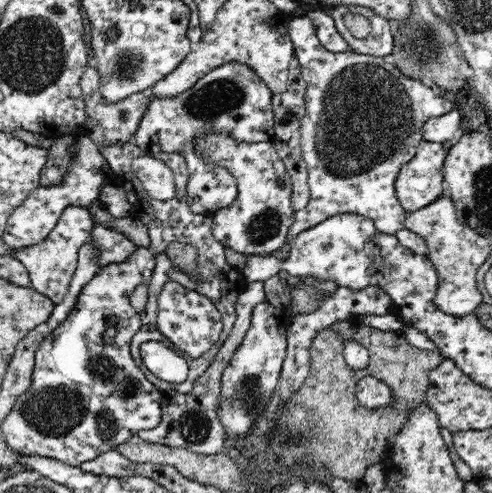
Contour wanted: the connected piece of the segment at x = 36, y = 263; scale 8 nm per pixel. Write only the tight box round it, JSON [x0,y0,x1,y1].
[13,205,95,305]

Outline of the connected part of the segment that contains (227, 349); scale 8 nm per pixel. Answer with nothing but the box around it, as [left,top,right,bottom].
[139,282,266,454]

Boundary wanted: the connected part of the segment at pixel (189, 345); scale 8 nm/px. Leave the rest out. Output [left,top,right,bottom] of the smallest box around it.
[157,282,224,358]

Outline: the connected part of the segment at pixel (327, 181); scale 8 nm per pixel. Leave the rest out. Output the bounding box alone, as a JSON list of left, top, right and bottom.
[287,16,455,243]

